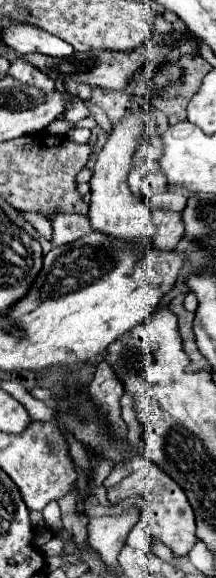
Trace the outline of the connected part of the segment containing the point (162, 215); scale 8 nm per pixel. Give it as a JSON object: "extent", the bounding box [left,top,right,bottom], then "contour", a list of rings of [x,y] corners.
{"extent":[152,210,184,252],"contour":[[[154,210],[152,212],[154,224],[154,248],[162,252],[172,252],[184,234],[184,224],[178,212],[170,210]]]}

